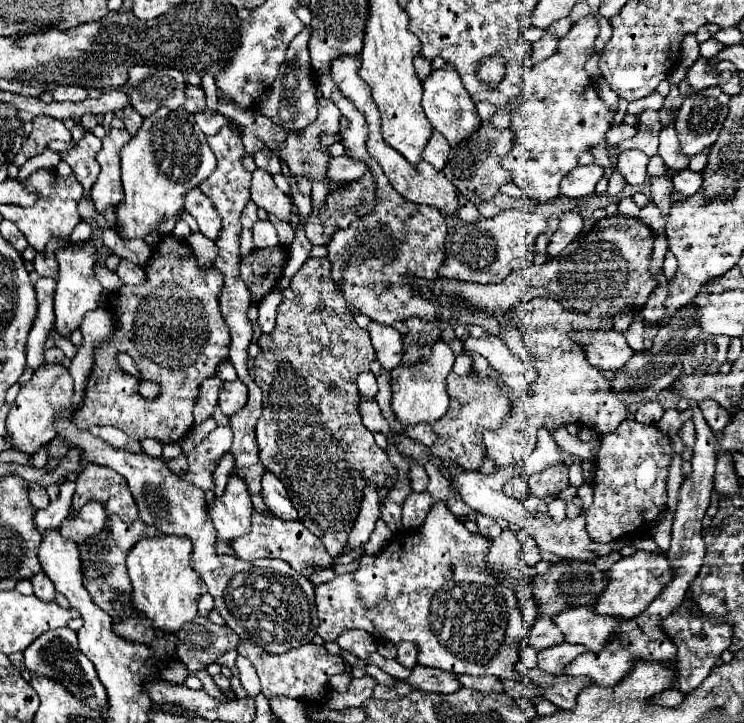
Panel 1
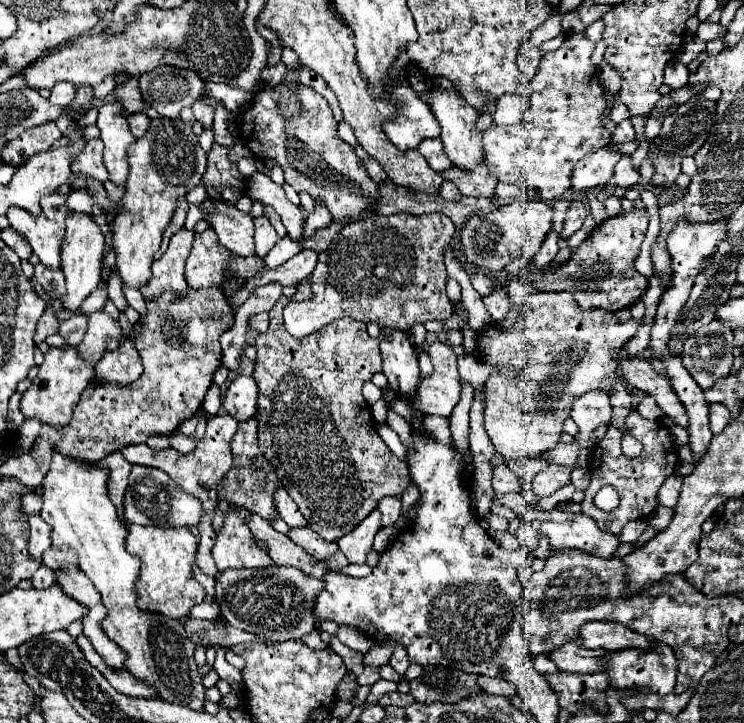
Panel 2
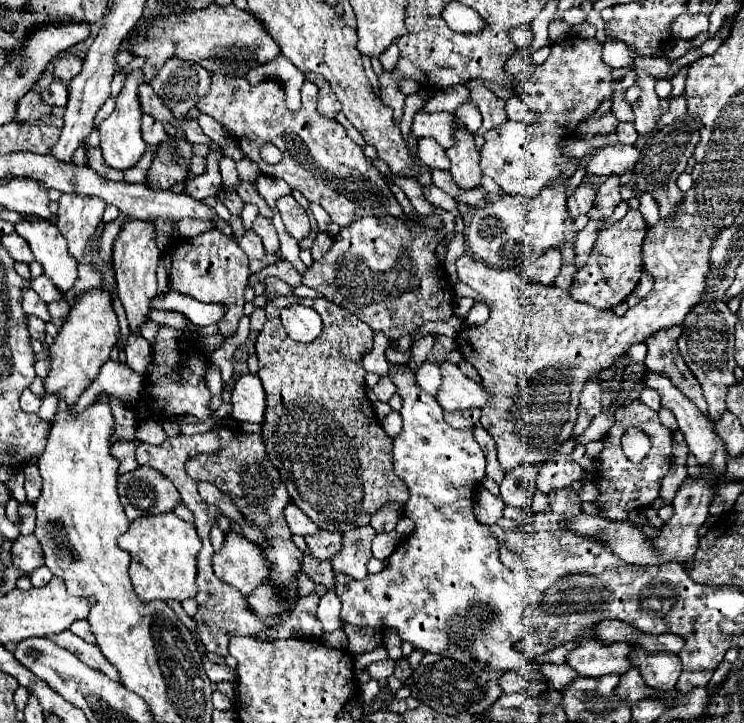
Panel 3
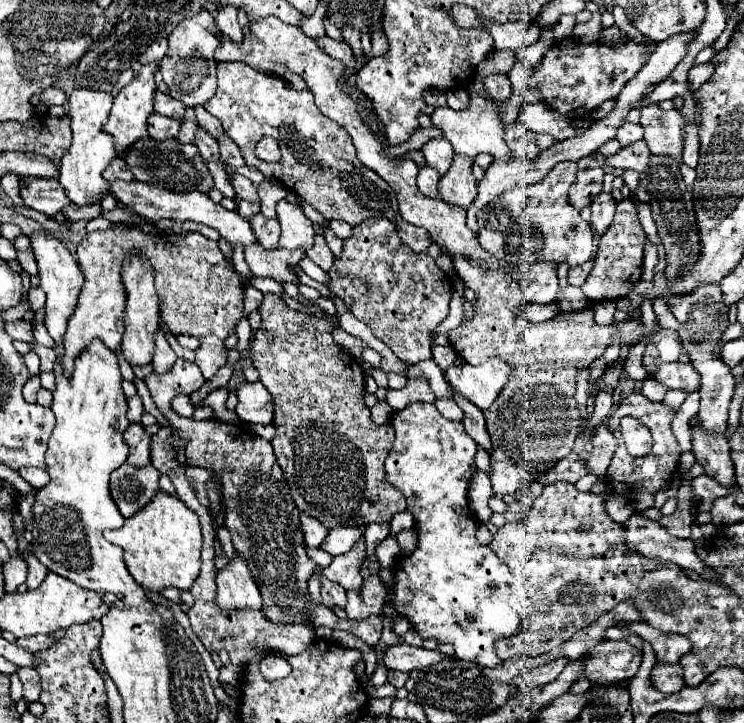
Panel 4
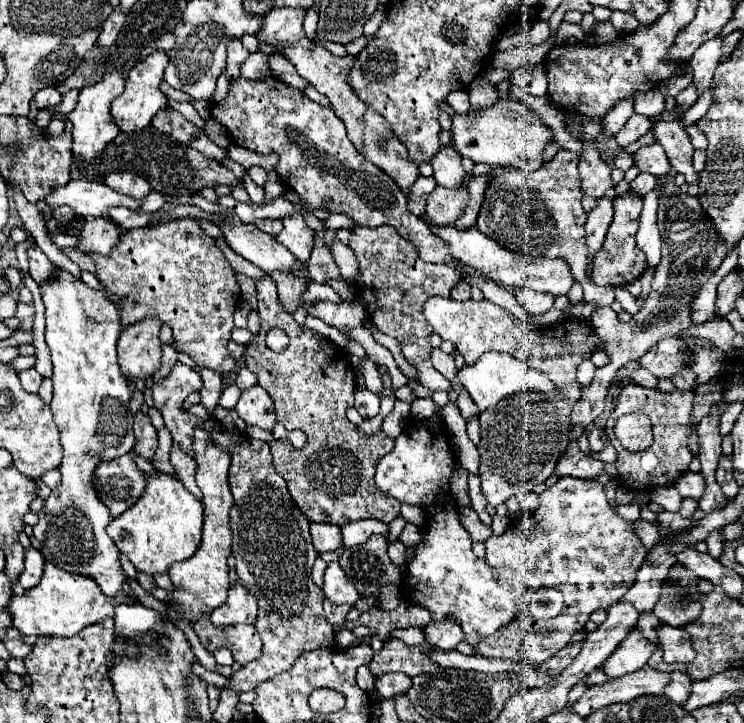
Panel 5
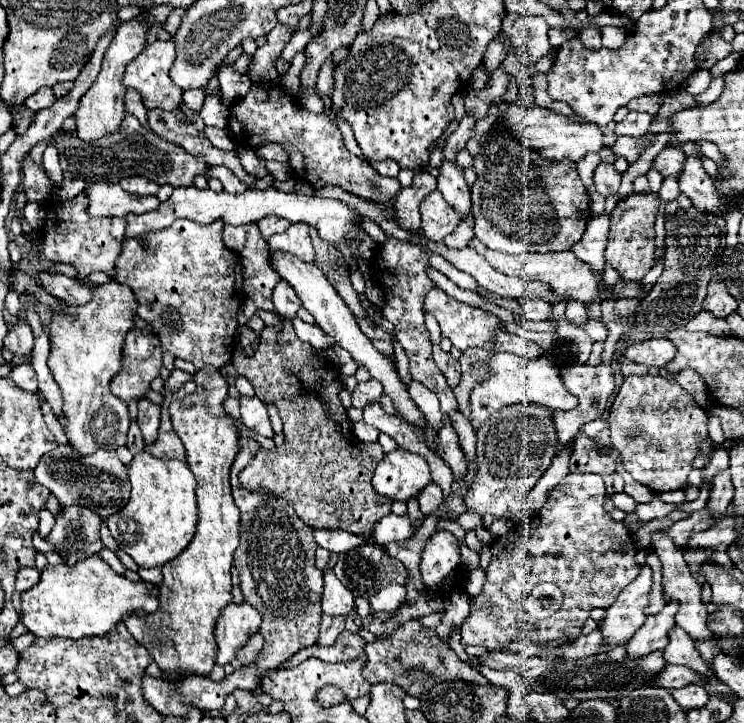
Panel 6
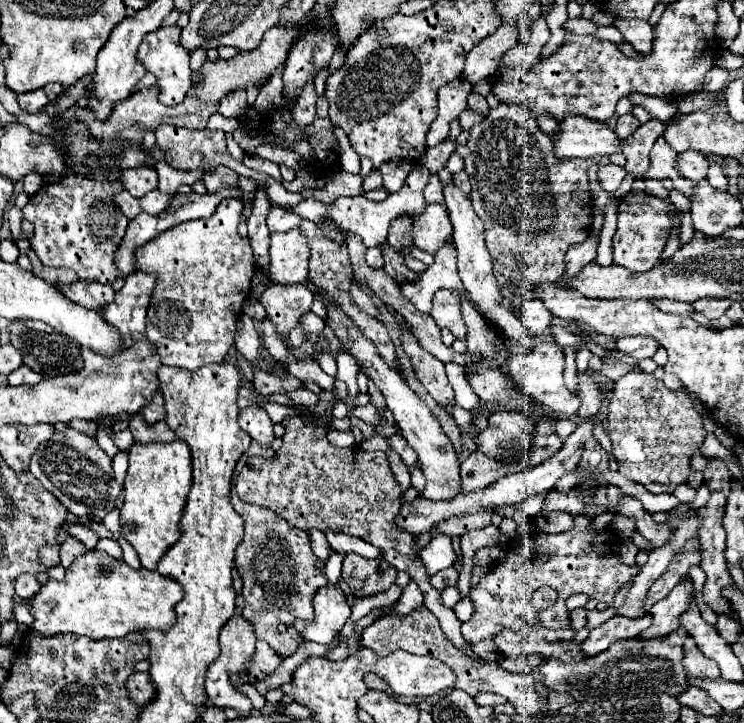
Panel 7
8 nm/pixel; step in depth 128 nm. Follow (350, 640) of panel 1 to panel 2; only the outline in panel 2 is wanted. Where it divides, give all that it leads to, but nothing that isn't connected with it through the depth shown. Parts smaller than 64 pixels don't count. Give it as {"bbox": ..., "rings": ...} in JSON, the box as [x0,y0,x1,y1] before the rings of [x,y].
{"bbox":[336,626,374,654],"rings":[[[340,626],[336,636],[344,646],[348,646],[348,648],[360,652],[360,654],[366,654],[374,644],[370,636],[366,636],[364,632],[360,632],[358,628],[352,628],[352,626]]]}

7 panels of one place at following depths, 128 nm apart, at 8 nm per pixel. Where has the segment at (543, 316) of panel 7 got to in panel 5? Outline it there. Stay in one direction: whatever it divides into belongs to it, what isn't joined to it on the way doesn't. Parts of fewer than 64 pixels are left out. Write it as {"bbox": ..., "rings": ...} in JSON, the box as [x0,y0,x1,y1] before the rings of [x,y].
{"bbox":[514,288,554,314],"rings":[[[514,288],[514,294],[530,314],[544,314],[554,302],[552,294],[540,294],[530,288]]]}

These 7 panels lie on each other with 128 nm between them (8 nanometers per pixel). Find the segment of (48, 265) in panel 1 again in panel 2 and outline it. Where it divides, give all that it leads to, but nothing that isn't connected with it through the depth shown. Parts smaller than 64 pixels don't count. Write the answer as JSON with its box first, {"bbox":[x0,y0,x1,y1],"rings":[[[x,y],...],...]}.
{"bbox":[34,264,66,300],"rings":[[[36,264],[34,266],[34,278],[42,284],[42,288],[54,298],[54,300],[58,300],[60,296],[64,296],[64,290],[66,290],[66,286],[64,286],[64,274],[60,272],[60,270],[50,270],[50,268],[46,268],[44,264]]]}

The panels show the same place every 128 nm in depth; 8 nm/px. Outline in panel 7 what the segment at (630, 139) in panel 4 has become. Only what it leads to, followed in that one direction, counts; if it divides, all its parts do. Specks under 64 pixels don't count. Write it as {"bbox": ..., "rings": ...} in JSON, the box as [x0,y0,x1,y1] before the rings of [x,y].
{"bbox":[616,112,640,140],"rings":[[[630,112],[630,114],[624,114],[624,116],[620,116],[618,122],[616,122],[616,134],[624,140],[624,138],[628,138],[638,126],[640,126],[640,122],[638,122],[638,118],[636,118],[632,112]]]}

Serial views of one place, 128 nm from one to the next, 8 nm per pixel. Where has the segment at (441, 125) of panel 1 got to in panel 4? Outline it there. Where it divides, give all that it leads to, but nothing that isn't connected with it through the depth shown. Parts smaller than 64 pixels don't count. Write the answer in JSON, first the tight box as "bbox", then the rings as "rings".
{"bbox":[440,154,478,208],"rings":[[[456,154],[452,168],[440,180],[440,196],[444,202],[468,208],[478,194],[478,182],[472,176],[474,158]]]}

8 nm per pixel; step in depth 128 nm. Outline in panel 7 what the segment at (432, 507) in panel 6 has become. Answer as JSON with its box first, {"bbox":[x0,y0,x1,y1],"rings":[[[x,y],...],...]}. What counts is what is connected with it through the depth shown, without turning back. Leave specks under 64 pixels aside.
{"bbox":[304,280,460,500],"rings":[[[306,280],[304,286],[314,294],[314,296],[320,296],[324,306],[326,306],[326,318],[324,322],[334,330],[334,336],[344,342],[344,350],[358,362],[360,370],[370,376],[370,380],[376,384],[376,388],[382,392],[384,400],[386,400],[386,406],[392,410],[400,430],[402,430],[402,436],[406,438],[406,442],[418,452],[418,464],[420,468],[424,470],[424,476],[426,476],[426,488],[422,492],[422,498],[428,498],[428,500],[448,500],[452,496],[456,496],[460,492],[460,462],[456,458],[456,452],[454,452],[454,446],[452,442],[448,440],[448,436],[442,432],[442,426],[440,422],[436,420],[436,416],[430,412],[430,408],[426,406],[424,400],[420,400],[412,390],[410,386],[406,384],[406,380],[402,380],[402,376],[398,376],[396,370],[392,370],[384,360],[382,356],[376,352],[374,344],[360,332],[360,328],[352,322],[352,318],[348,318],[344,314],[344,310],[340,308],[340,304],[328,300],[328,296],[324,294],[324,290],[320,286],[316,286],[312,280]]]}

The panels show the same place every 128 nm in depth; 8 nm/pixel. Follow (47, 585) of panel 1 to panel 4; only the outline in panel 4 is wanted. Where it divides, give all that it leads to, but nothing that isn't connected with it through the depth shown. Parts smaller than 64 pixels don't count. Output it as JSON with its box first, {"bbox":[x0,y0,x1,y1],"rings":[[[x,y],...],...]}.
{"bbox":[26,556,48,588],"rings":[[[32,556],[28,560],[28,580],[26,580],[28,588],[38,588],[46,578],[46,574],[48,574],[48,568],[44,568],[44,564],[40,564],[40,560]]]}

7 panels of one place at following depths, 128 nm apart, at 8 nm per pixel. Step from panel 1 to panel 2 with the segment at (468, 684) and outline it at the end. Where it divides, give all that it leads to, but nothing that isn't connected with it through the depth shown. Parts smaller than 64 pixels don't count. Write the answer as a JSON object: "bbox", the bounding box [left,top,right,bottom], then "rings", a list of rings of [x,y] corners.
{"bbox":[478,676,516,696],"rings":[[[478,676],[478,686],[484,690],[484,692],[490,692],[490,694],[496,694],[496,696],[514,696],[516,694],[516,686],[514,684],[508,684],[506,680],[500,680],[500,678],[488,678],[488,676]]]}

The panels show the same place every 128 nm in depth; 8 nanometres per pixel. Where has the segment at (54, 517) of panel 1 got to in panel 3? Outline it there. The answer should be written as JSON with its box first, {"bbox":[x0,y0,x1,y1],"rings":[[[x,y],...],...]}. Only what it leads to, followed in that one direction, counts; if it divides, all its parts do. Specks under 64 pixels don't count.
{"bbox":[12,534,44,574],"rings":[[[34,534],[18,536],[14,542],[14,548],[12,548],[12,556],[14,556],[14,564],[26,574],[34,572],[36,568],[40,568],[44,564],[44,552]]]}

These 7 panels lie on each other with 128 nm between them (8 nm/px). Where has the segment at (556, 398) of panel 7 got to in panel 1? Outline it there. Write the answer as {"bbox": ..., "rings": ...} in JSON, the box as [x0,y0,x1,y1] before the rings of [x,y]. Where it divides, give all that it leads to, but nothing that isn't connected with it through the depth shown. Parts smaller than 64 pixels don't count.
{"bbox":[390,340,454,428],"rings":[[[440,340],[434,344],[432,356],[426,364],[418,364],[416,368],[394,368],[390,406],[396,420],[404,428],[416,426],[416,424],[432,424],[444,416],[444,412],[448,410],[448,394],[444,384],[446,384],[448,372],[452,370],[452,364],[454,364],[454,354],[450,346]]]}

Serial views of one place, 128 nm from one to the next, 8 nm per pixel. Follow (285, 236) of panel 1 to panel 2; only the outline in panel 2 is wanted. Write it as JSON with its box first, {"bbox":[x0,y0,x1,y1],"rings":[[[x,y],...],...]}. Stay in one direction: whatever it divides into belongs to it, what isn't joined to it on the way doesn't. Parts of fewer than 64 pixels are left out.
{"bbox":[264,206,286,238],"rings":[[[264,206],[266,208],[266,212],[264,212],[264,216],[270,220],[270,224],[276,228],[276,232],[278,232],[278,236],[280,238],[284,238],[286,236],[286,228],[284,228],[284,224],[282,224],[282,220],[280,220],[280,216],[274,212],[274,208],[268,208],[268,206]]]}

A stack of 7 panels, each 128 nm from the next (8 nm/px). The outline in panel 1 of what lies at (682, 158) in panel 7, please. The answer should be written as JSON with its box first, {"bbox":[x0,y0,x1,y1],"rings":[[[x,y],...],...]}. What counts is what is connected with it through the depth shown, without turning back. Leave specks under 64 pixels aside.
{"bbox":[560,164,604,198],"rings":[[[596,164],[576,166],[572,172],[568,172],[568,176],[564,176],[560,184],[560,194],[568,198],[590,196],[594,192],[596,182],[602,178],[602,174],[604,174],[604,168]]]}

